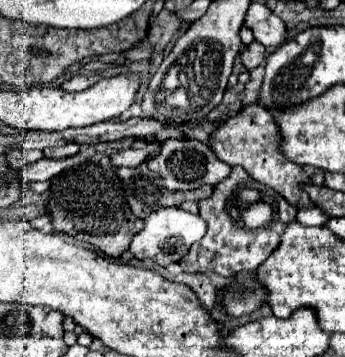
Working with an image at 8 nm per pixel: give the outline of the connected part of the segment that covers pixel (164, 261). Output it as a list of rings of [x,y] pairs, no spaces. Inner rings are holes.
[[[164,206],[150,212],[150,216],[144,220],[144,228],[132,238],[130,252],[136,260],[148,258],[158,266],[168,266],[170,262],[180,262],[188,254],[190,246],[198,242],[204,234],[206,234],[206,222],[198,214],[190,214],[182,208]]]

